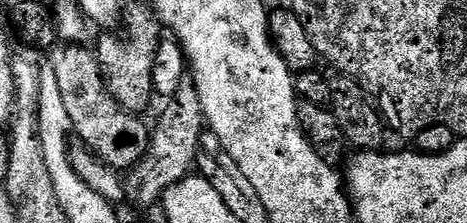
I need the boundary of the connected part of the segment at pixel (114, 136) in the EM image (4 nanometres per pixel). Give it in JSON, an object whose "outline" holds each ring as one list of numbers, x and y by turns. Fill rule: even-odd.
{"outline":[[62,44,52,51,51,71,60,89,66,116,73,133,85,147,104,161,114,171,132,169,145,156,149,146,151,127,141,121,135,113,124,111,112,98,106,80,99,69,97,55,80,44],[58,48,58,49,57,49]]}

